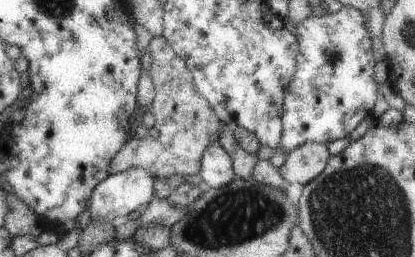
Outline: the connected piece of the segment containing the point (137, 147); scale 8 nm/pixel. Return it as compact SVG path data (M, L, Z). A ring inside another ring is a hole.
M161 36L153 37L147 50L152 57L151 71L155 87L155 98L150 112L159 126L159 136L143 139L132 136L112 158L110 173L117 174L131 168L143 168L155 179L168 178L173 174L195 176L202 167L202 156L209 142L217 142L224 122L209 106L206 98L196 89L194 78L185 61L172 50Z

